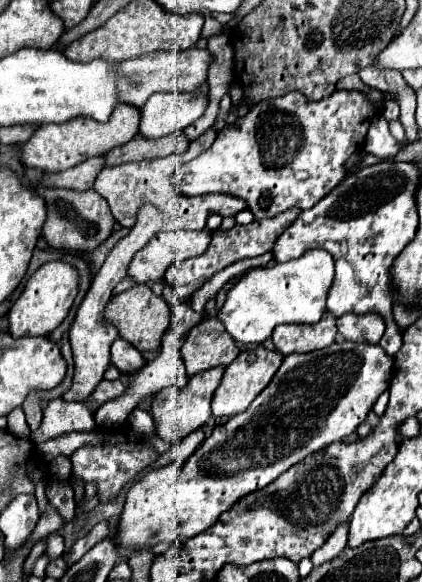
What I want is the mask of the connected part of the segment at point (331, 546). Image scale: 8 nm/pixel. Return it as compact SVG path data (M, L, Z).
M341 523L331 535L329 539L311 555L313 565L321 565L325 561L331 561L333 557L337 557L343 547L347 545L347 537L349 537L349 523Z

